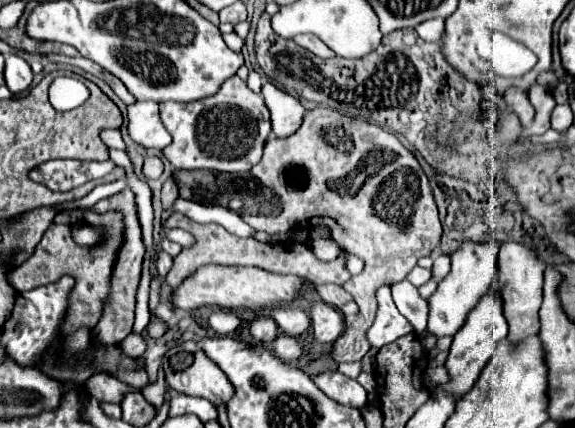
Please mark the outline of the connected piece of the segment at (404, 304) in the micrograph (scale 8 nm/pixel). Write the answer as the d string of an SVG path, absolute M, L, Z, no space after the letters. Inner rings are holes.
M403 279L399 283L393 283L391 291L393 291L393 301L401 311L401 315L405 315L413 323L417 335L423 333L423 329L427 327L429 307L427 301L421 299L421 295L417 293L417 287L411 285L407 279Z

